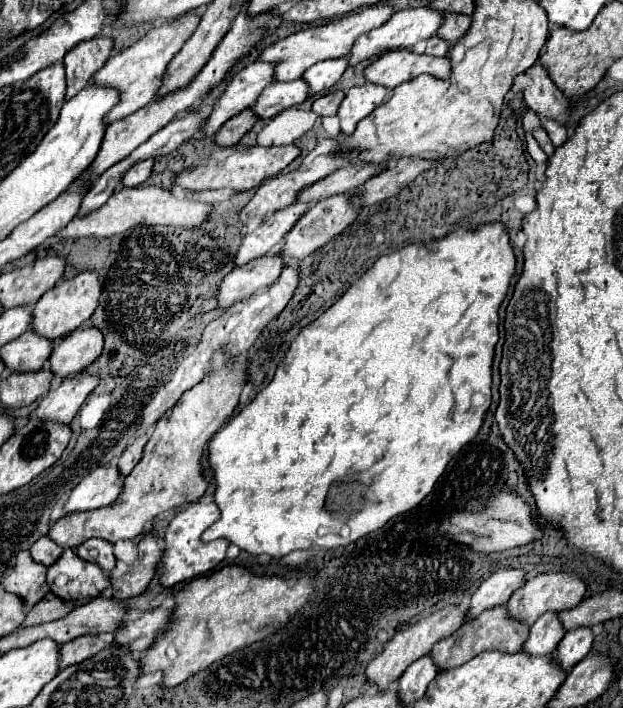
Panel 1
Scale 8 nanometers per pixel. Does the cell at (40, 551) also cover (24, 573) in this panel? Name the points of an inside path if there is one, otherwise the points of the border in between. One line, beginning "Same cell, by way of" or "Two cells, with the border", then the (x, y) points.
Two cells, with the border (29, 551), (31, 558), (33, 558), (35, 562), (44, 564), (47, 567)

